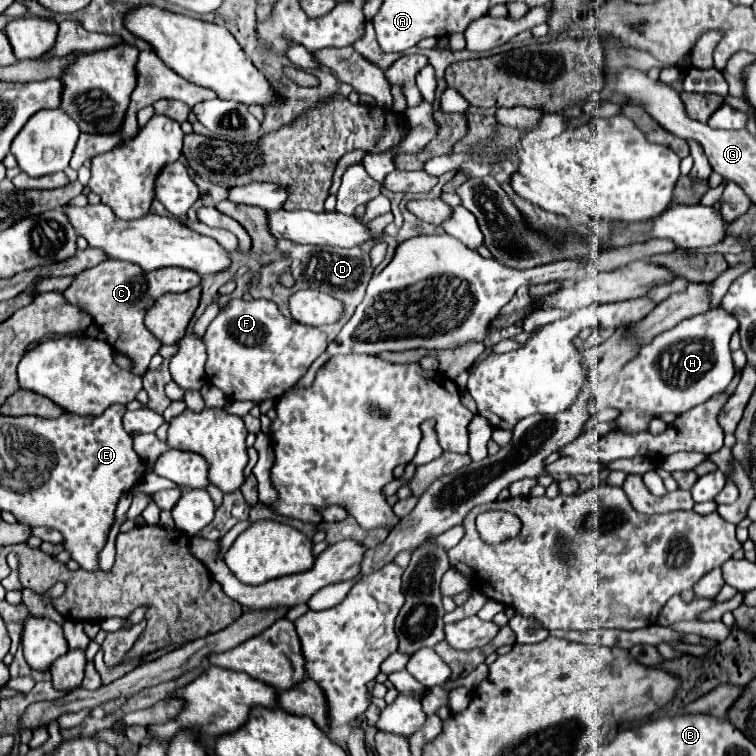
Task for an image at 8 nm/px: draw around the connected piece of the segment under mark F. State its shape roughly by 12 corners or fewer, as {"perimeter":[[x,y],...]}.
{"perimeter":[[230,299],[204,335],[232,401],[286,393],[322,355],[320,329],[270,299]]}

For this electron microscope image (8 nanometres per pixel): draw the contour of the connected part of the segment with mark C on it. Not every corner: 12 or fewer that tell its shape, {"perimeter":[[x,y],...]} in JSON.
{"perimeter":[[102,261],[64,291],[142,377],[160,343],[144,315],[200,285],[182,267]]}

